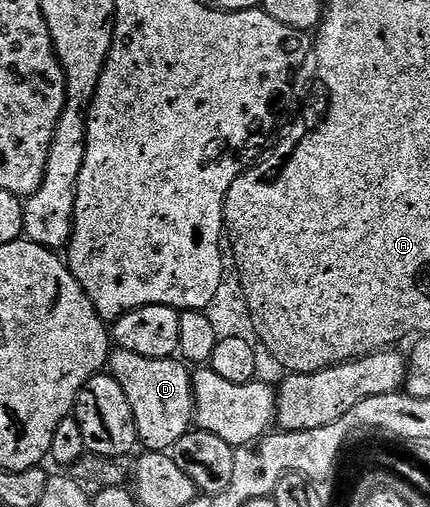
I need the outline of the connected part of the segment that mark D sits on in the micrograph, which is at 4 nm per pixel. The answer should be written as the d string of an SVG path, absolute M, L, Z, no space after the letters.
M125 348L111 349L107 371L122 386L134 410L137 441L149 452L168 452L193 427L196 403L192 397L192 372L179 358L142 358Z

